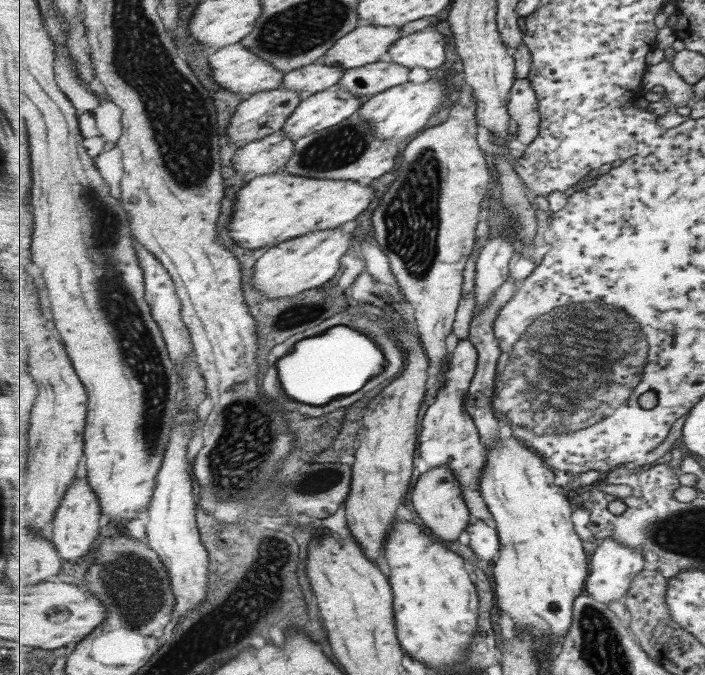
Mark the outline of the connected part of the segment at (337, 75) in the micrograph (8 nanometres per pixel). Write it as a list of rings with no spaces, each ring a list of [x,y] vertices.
[[[323,60],[285,73],[282,86],[301,91],[301,100],[335,87],[345,76],[345,69],[325,63]]]

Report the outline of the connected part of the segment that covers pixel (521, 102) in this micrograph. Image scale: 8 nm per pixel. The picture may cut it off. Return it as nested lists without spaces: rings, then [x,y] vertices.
[[[527,78],[515,80],[507,110],[517,126],[515,139],[527,147],[540,136],[542,119],[539,109],[539,98],[530,81]]]

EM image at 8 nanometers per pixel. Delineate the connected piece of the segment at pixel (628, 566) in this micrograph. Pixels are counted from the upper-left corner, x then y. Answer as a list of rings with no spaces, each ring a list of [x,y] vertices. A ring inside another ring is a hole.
[[[605,539],[598,543],[592,554],[586,593],[608,605],[617,600],[624,600],[634,578],[647,567],[645,555],[641,553],[641,550],[627,547],[615,539]]]

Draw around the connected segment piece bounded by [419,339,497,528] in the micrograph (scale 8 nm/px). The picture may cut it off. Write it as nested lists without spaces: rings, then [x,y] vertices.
[[[469,339],[454,341],[453,358],[449,362],[449,370],[445,372],[445,386],[433,404],[427,405],[422,416],[421,452],[419,457],[425,460],[430,468],[449,466],[451,472],[461,480],[465,500],[468,501],[473,519],[485,520],[491,528],[497,528],[493,513],[481,495],[481,476],[484,475],[488,463],[488,448],[480,436],[476,421],[466,408],[469,388],[477,374],[480,353],[476,345]]]

